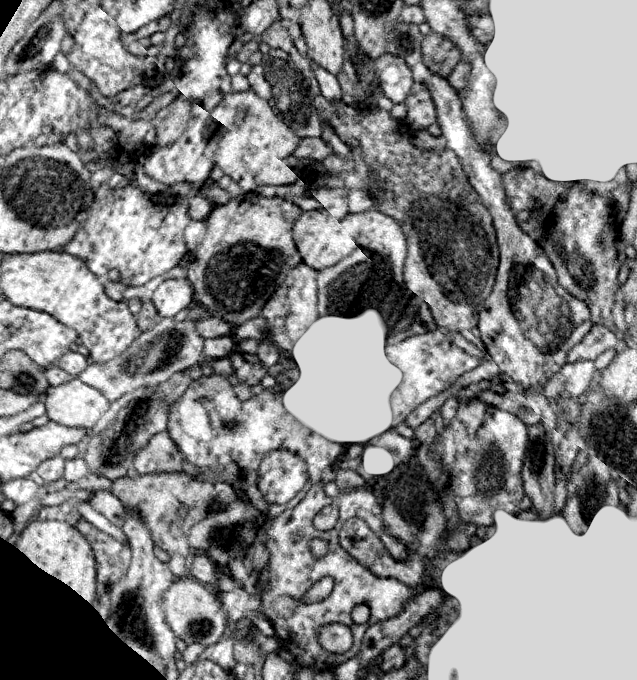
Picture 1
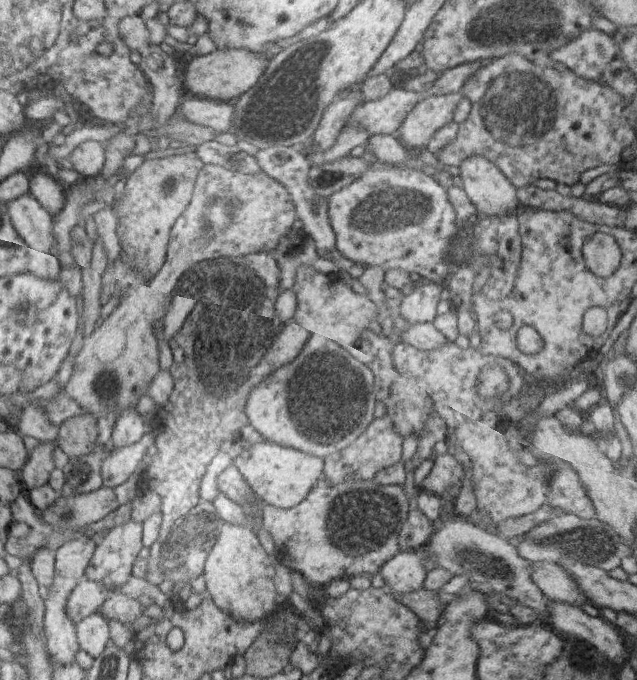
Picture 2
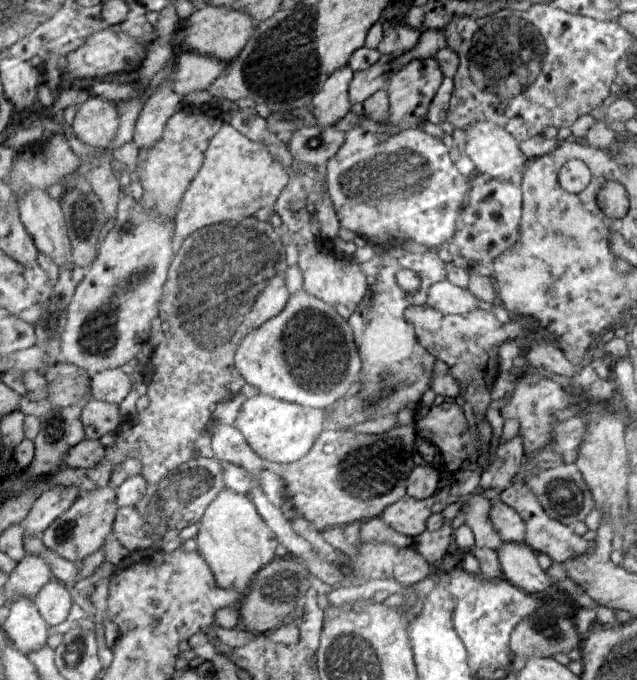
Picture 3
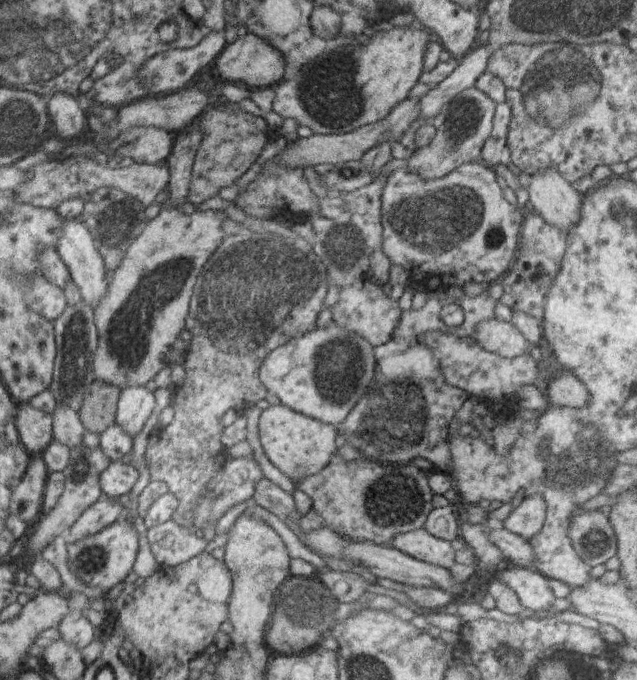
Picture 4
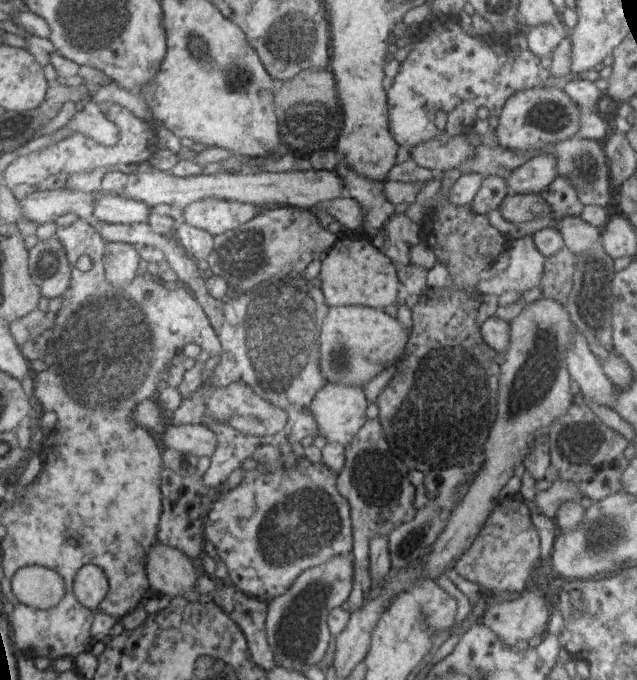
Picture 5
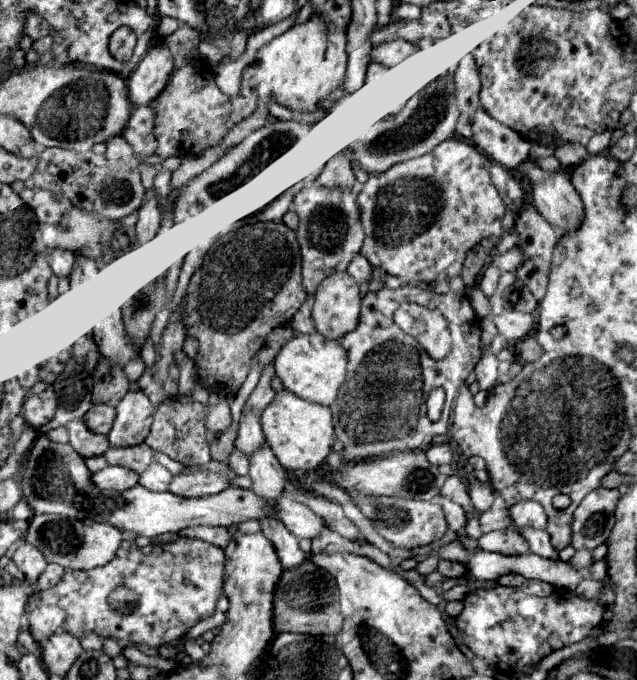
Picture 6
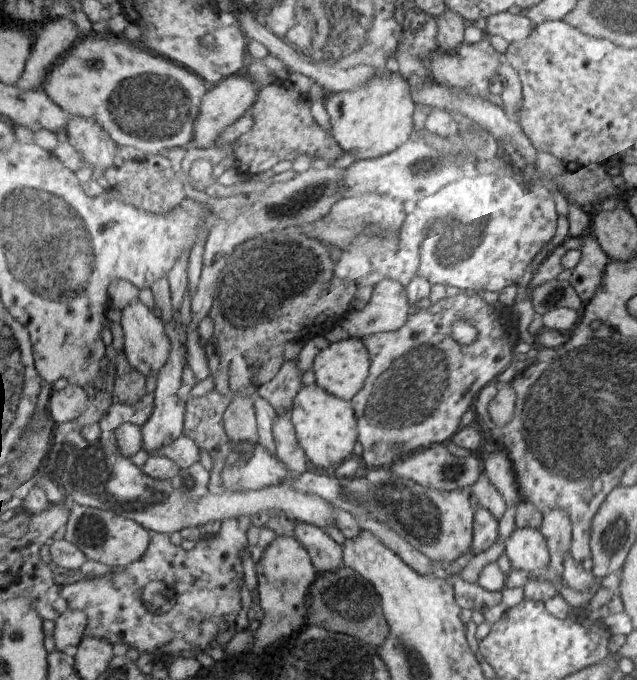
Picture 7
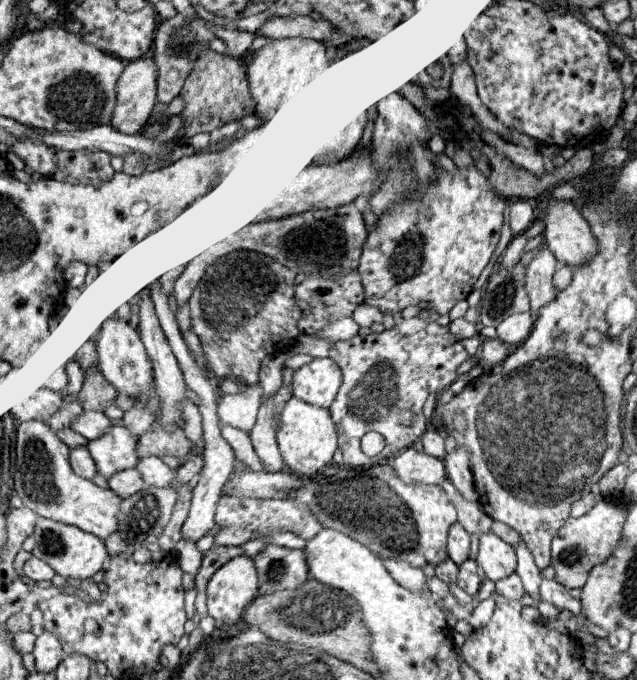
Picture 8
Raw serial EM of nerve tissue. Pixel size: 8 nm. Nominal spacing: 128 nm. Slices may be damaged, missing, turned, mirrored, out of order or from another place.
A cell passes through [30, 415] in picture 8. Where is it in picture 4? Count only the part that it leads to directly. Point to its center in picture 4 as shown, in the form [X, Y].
[35, 428]

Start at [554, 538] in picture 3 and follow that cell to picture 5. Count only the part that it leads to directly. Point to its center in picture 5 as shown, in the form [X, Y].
[98, 500]

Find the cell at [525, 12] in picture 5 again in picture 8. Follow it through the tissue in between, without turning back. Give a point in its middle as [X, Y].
[72, 676]

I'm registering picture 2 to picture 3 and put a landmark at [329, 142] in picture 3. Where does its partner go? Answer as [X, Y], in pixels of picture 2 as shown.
[330, 179]

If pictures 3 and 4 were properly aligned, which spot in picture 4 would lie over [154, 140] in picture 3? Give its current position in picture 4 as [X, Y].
[191, 155]

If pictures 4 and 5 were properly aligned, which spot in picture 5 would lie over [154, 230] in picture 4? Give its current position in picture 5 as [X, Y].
[551, 440]

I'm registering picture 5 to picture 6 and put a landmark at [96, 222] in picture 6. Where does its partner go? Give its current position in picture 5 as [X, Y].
[578, 409]

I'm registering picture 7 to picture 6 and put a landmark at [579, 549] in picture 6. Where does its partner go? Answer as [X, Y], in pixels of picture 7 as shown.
[601, 562]

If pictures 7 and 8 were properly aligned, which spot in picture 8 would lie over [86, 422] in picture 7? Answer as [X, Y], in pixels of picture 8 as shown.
[47, 423]

